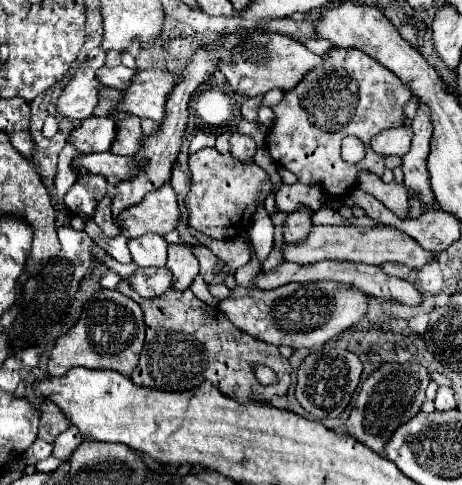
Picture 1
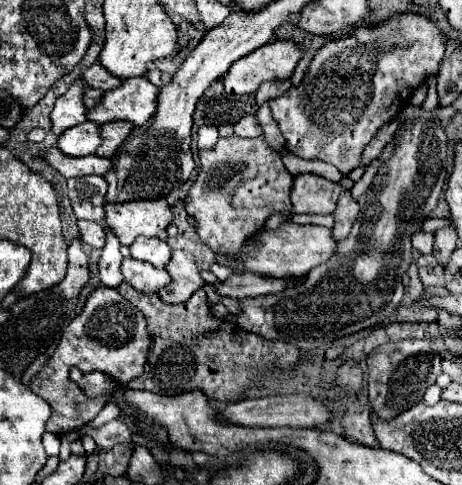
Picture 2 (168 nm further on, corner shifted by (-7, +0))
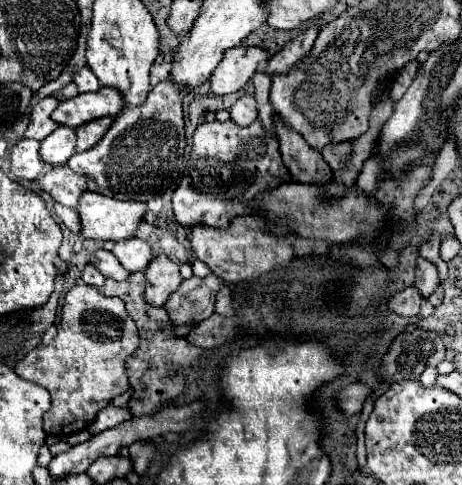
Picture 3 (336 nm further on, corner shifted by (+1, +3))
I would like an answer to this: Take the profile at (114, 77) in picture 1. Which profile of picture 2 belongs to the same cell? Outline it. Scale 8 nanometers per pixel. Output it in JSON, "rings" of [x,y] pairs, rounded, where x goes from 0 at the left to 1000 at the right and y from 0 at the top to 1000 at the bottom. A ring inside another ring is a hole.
{"rings":[[[203,128],[195,140],[186,140],[186,144],[177,148],[177,161],[186,165],[186,173],[190,173],[195,181],[216,181],[216,186],[225,186],[225,190],[234,190],[234,186],[242,186],[242,181],[255,181],[255,177],[264,173],[264,161],[242,157],[229,140],[221,140],[216,128]]]}

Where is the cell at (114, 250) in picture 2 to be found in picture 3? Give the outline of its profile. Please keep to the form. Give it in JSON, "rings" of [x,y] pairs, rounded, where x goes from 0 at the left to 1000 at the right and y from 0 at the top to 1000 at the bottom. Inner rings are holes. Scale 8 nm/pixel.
{"rings":[[[186,546],[182,551],[182,559],[177,559],[177,579],[186,584],[186,588],[199,588],[199,592],[221,592],[225,588],[225,579],[229,579],[229,571],[208,555],[208,551],[199,551],[199,546]]]}

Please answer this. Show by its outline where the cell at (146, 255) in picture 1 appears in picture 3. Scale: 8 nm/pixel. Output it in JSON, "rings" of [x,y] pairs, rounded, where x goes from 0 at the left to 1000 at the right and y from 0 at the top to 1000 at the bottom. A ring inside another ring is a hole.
{"rings":[[[281,489],[281,493],[251,501],[242,513],[242,526],[260,538],[260,546],[273,559],[286,559],[286,563],[312,559],[329,534],[325,505],[299,489]]]}

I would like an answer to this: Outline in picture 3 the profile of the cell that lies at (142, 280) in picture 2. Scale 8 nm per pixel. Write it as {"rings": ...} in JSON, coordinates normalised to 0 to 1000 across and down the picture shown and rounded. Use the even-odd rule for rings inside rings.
{"rings":[[[212,513],[203,522],[203,551],[225,567],[225,571],[238,571],[238,575],[251,575],[251,579],[268,579],[281,563],[268,563],[268,555],[260,555],[255,538],[242,530],[238,518],[225,518],[225,513]]]}

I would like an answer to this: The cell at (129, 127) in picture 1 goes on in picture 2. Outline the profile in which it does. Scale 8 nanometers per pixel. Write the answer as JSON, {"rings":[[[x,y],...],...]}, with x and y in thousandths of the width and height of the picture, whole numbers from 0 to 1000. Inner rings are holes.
{"rings":[[[234,252],[221,260],[221,297],[208,309],[212,322],[234,322],[242,326],[247,313],[260,305],[260,297],[277,285],[277,276],[286,272],[290,256],[286,252]]]}

